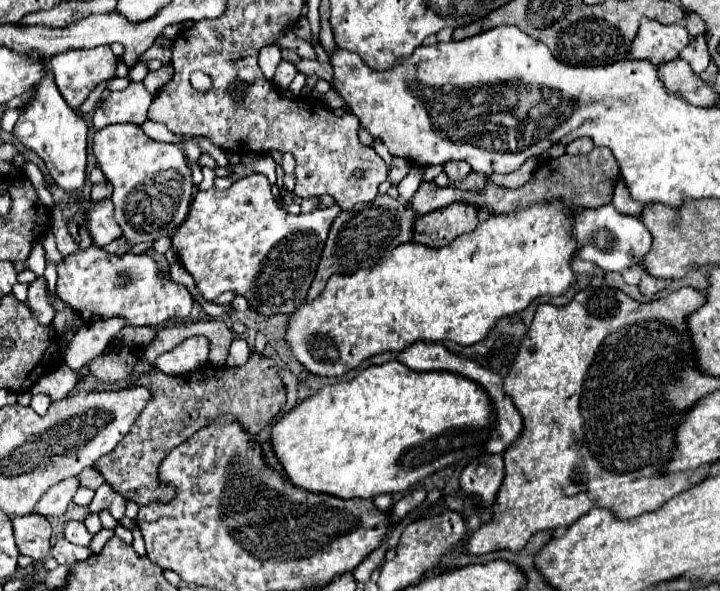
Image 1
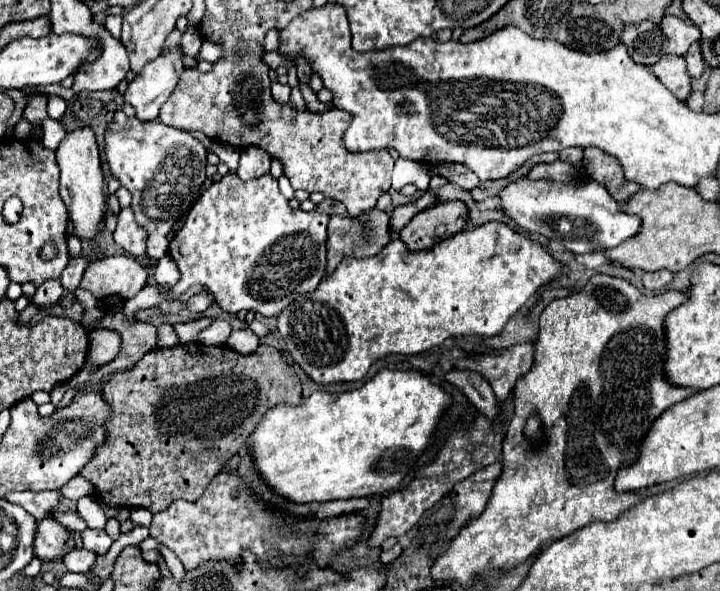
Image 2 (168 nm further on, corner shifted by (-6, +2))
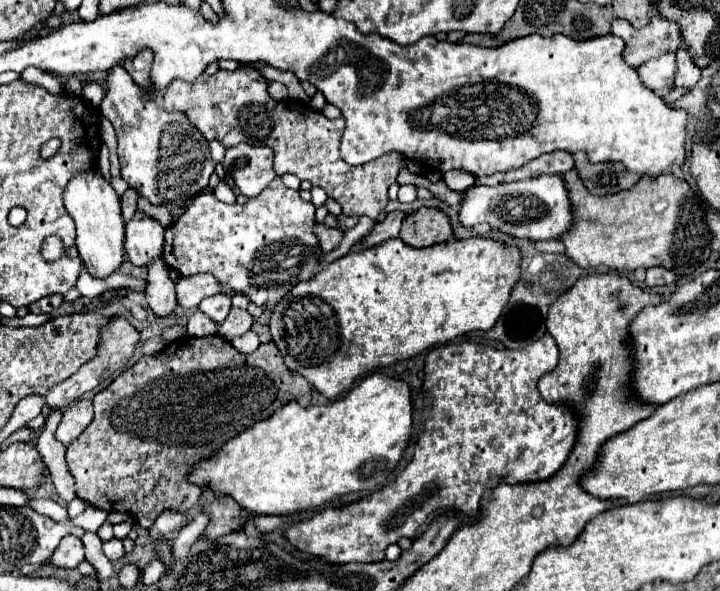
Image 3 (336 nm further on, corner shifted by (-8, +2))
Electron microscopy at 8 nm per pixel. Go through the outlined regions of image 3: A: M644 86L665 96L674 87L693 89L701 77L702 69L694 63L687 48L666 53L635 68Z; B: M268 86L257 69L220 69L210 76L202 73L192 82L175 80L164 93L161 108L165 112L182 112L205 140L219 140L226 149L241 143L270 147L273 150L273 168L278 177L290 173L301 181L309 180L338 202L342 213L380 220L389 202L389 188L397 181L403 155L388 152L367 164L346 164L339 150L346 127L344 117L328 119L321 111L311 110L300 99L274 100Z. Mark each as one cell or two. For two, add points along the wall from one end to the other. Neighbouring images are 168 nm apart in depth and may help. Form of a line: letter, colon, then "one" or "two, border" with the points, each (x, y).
A: two, border (675, 53), (676, 71), (673, 83), (675, 86)
B: one

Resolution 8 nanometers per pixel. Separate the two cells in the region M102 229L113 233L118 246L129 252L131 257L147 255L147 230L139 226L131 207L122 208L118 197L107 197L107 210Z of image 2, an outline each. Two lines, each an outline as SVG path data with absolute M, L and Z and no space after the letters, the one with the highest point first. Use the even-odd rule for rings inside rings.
M111 194L107 197L107 210L102 225L103 230L111 233L116 231L118 215L120 215L122 209L118 197L115 194Z
M131 207L120 211L113 237L116 244L129 252L131 257L147 255L147 230L138 225Z

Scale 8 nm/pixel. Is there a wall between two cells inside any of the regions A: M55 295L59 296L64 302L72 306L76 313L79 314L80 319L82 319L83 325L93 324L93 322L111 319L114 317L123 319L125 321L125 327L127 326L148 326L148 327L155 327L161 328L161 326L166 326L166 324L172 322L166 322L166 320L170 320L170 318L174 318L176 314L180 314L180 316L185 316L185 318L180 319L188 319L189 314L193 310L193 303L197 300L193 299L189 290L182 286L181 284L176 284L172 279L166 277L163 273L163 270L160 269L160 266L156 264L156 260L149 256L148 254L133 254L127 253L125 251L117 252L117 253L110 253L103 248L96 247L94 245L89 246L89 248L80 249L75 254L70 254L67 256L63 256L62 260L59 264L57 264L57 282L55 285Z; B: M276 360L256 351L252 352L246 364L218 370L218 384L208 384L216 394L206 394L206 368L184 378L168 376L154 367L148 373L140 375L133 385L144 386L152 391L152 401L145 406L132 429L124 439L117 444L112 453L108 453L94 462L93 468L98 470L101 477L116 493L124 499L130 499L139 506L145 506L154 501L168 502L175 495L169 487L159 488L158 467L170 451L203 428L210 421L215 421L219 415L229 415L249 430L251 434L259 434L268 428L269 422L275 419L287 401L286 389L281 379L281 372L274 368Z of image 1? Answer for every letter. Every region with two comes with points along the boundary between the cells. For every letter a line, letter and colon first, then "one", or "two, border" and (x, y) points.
A: one
B: one

